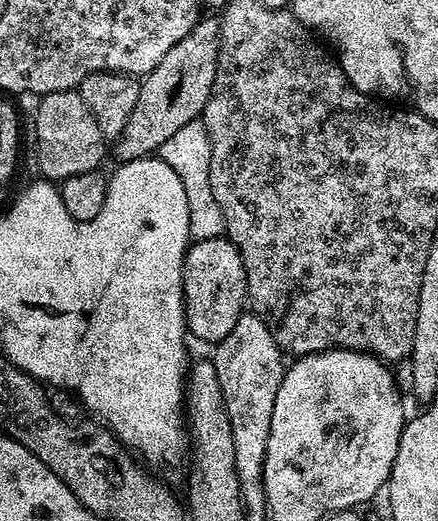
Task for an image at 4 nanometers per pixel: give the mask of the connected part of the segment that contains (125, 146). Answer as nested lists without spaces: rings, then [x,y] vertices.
[[[203,16],[149,73],[150,86],[147,84],[140,91],[140,99],[136,99],[136,107],[132,107],[128,123],[124,123],[124,131],[113,142],[115,162],[157,154],[162,145],[168,143],[168,139],[172,139],[180,127],[184,127],[184,123],[201,118],[216,79],[218,23],[217,16]]]

